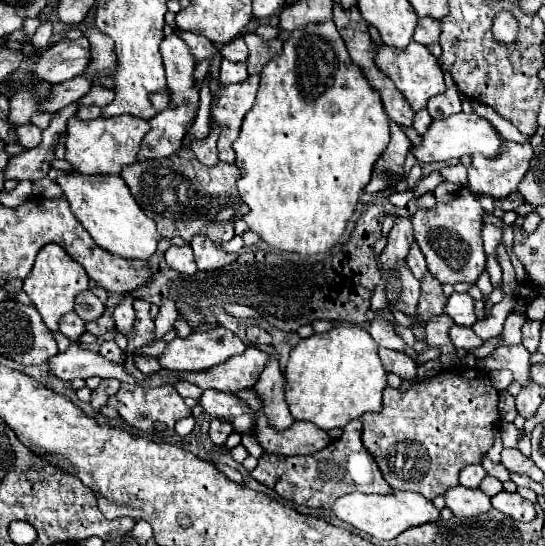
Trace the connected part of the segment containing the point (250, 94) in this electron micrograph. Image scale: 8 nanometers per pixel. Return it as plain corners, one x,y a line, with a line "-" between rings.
250,75
246,81
236,85
222,85
220,99
212,105
212,119
222,125
222,135
218,139
220,161
234,163
232,141
240,133
240,125
244,115
252,109
256,91
258,91
258,75

